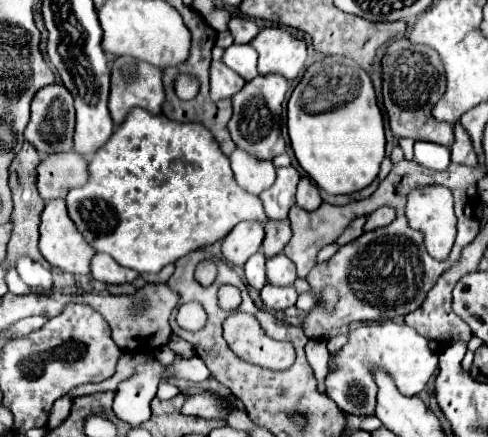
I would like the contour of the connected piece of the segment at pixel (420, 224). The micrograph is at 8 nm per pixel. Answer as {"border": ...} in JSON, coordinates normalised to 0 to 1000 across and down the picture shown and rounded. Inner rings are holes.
{"border":[[[869,423],[852,428],[836,442],[832,465],[832,506],[844,524],[869,538],[869,561],[889,593],[914,593],[934,542],[934,492],[930,492],[930,455],[926,437],[910,423]]]}

